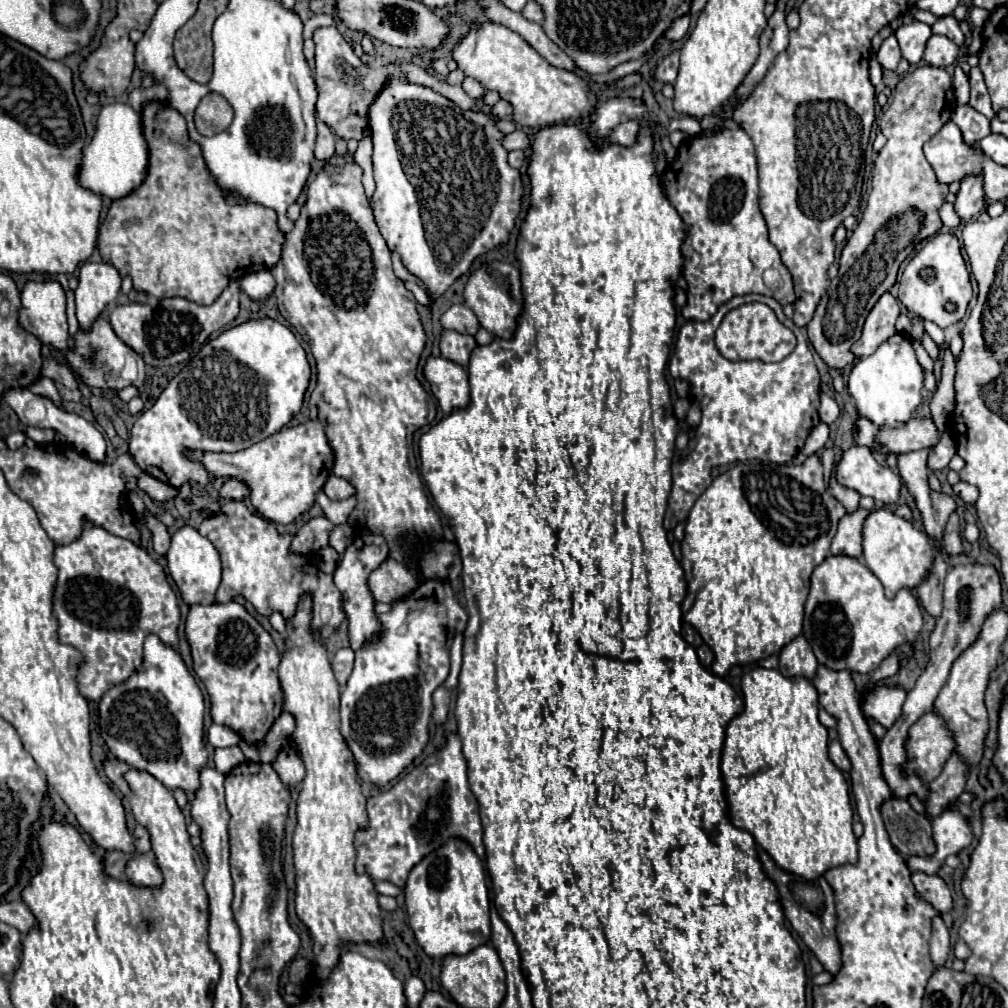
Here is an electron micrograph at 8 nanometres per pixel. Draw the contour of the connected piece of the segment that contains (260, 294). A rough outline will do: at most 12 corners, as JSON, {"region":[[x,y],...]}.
{"region":[[270,272],[240,278],[240,290],[254,302],[268,300],[276,288]]}

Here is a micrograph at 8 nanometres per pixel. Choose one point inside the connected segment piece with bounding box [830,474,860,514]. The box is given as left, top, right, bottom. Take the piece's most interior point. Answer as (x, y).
(850, 498)

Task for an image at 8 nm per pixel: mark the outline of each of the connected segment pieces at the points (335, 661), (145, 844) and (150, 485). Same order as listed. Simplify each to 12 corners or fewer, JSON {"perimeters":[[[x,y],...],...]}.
{"perimeters":[[[338,650],[332,658],[334,676],[344,688],[354,666],[354,652]],[[136,824],[136,850],[148,852],[152,848],[150,834],[144,826]],[[142,474],[136,478],[140,490],[152,500],[176,498],[176,488]]]}

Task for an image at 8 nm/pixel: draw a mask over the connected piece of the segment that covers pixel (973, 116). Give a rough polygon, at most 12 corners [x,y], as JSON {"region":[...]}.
{"region":[[958,106],[952,122],[968,144],[990,134],[990,120],[972,106]]}

